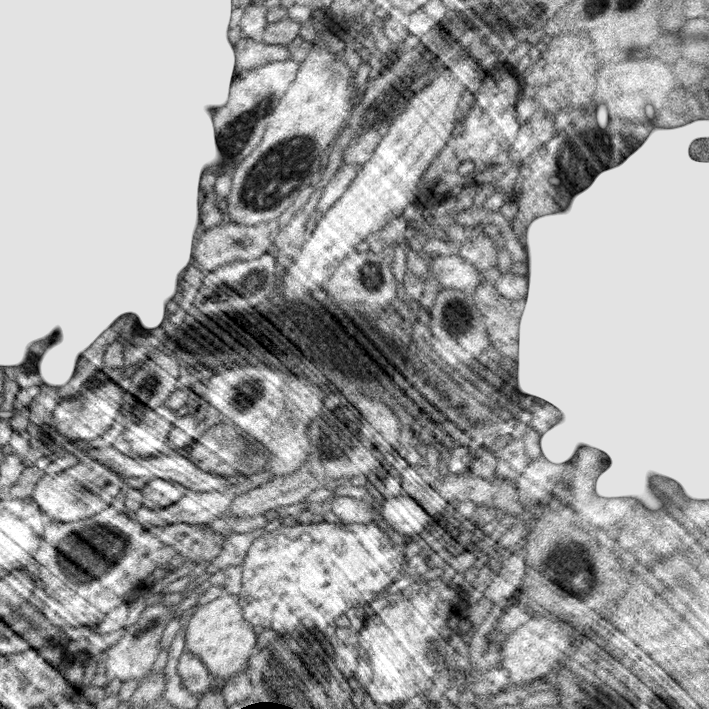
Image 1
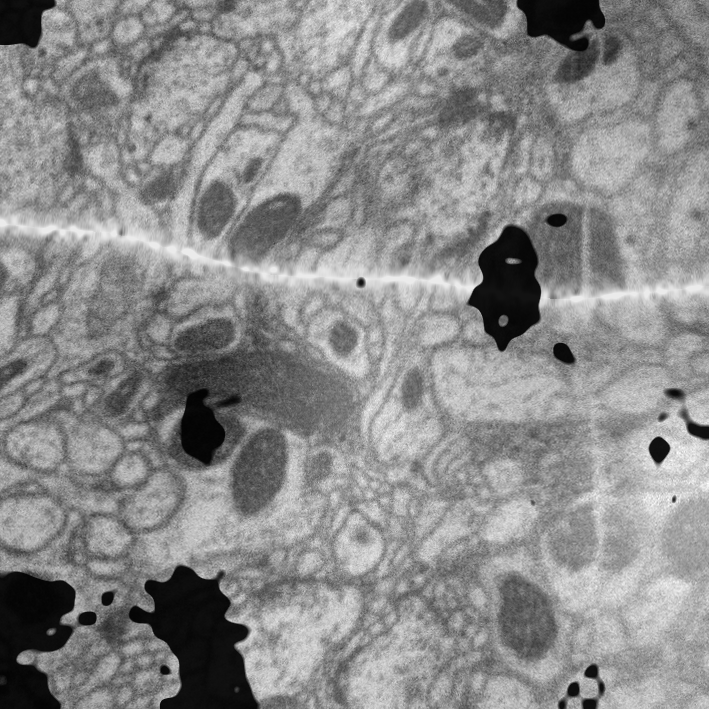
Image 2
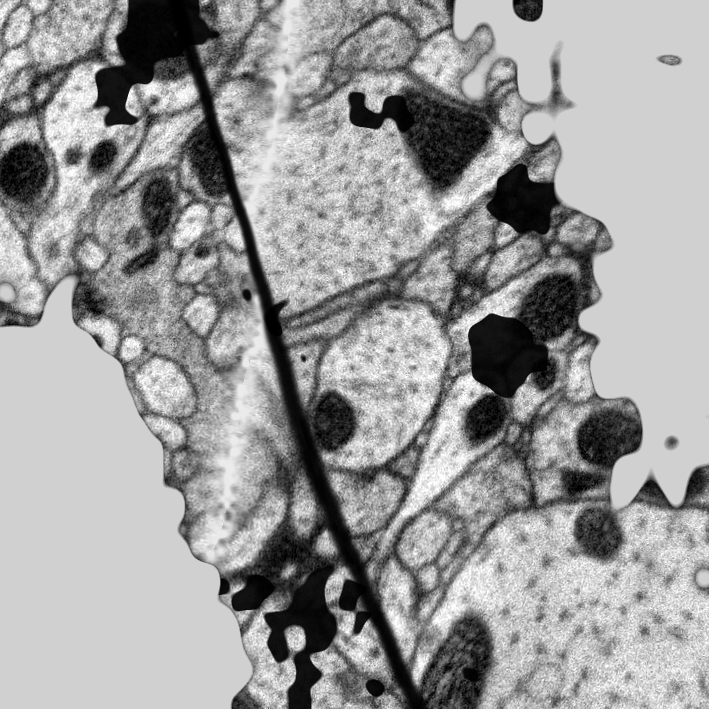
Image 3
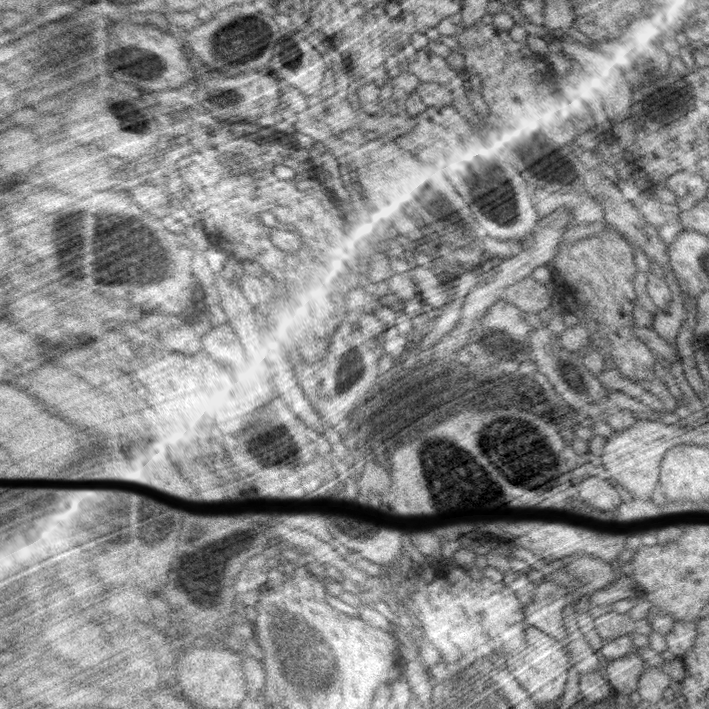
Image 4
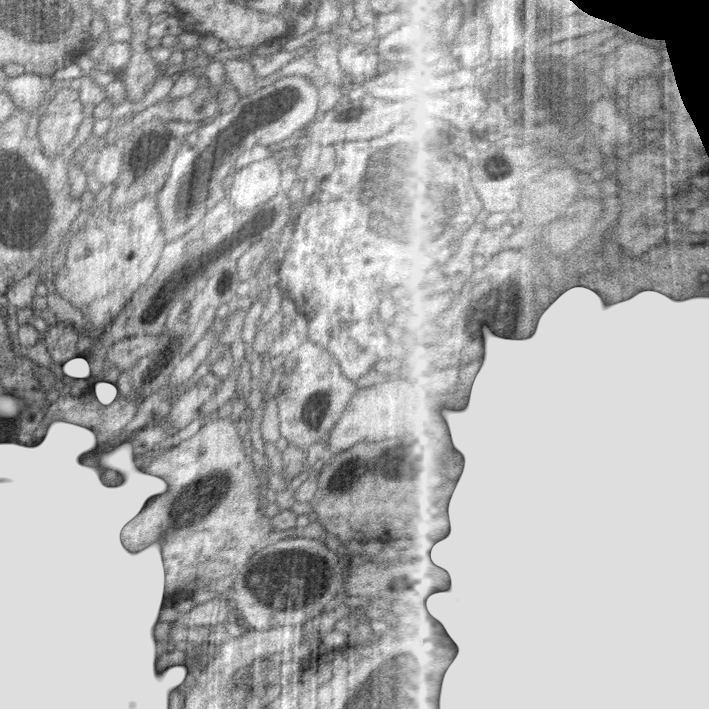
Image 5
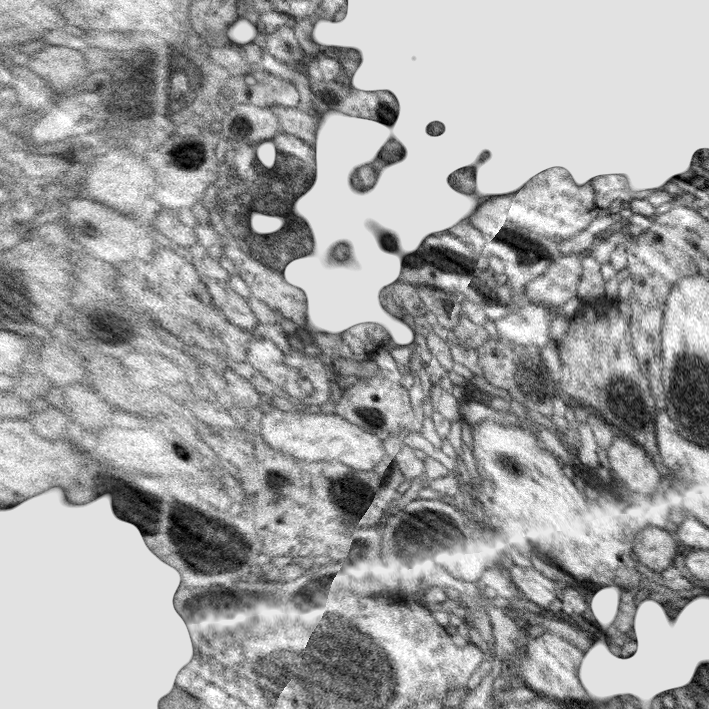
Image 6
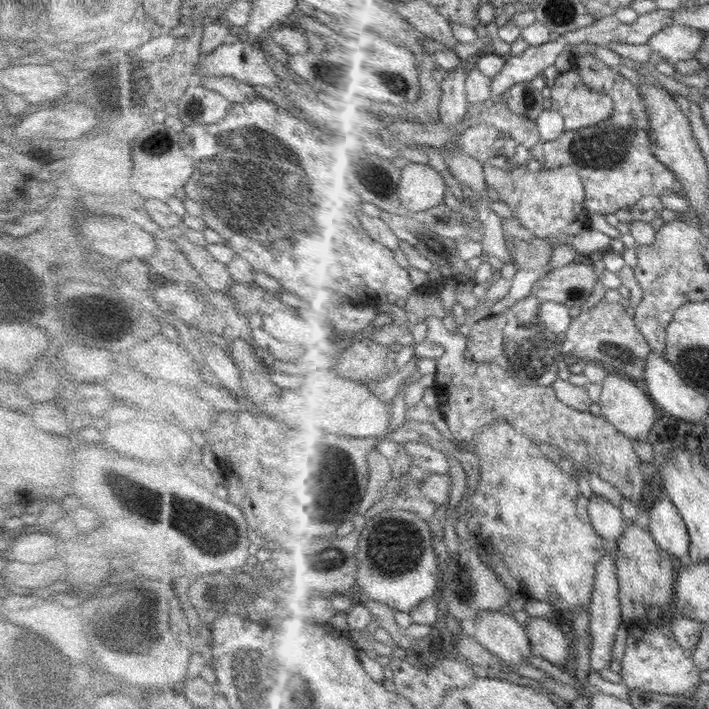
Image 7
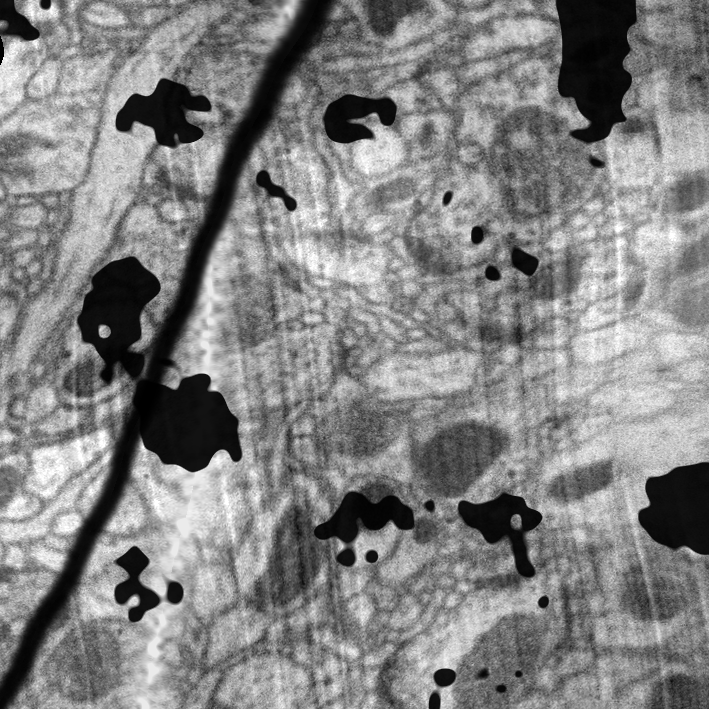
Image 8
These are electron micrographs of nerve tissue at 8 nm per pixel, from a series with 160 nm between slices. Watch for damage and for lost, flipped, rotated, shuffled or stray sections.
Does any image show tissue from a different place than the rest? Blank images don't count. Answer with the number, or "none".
3

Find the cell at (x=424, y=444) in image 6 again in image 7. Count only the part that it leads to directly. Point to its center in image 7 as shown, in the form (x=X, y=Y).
(x=428, y=461)

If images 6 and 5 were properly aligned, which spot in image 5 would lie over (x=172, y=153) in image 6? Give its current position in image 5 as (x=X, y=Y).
(x=511, y=162)

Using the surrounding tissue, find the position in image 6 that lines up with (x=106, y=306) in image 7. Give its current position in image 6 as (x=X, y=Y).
(x=105, y=319)

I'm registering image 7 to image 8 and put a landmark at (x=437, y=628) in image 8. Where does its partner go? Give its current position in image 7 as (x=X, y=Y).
(x=318, y=647)

